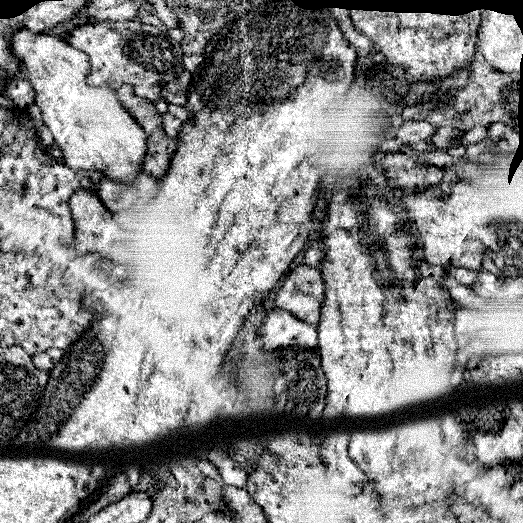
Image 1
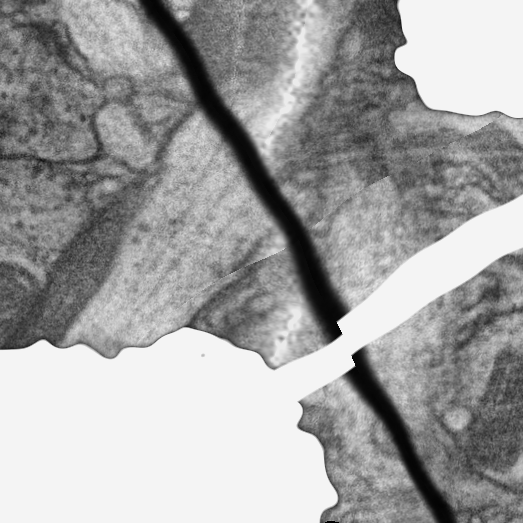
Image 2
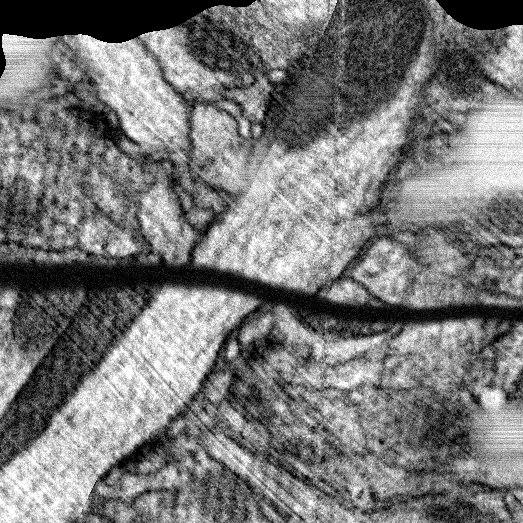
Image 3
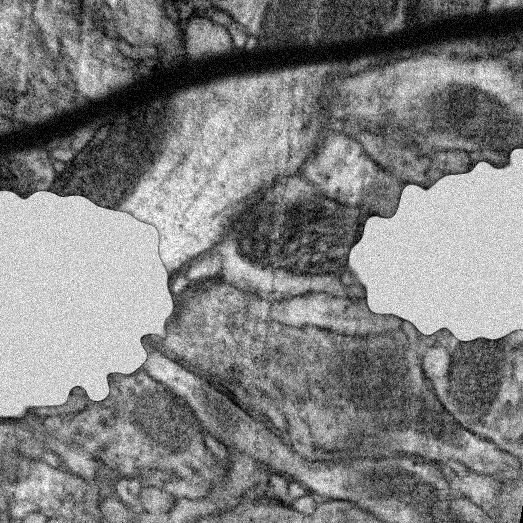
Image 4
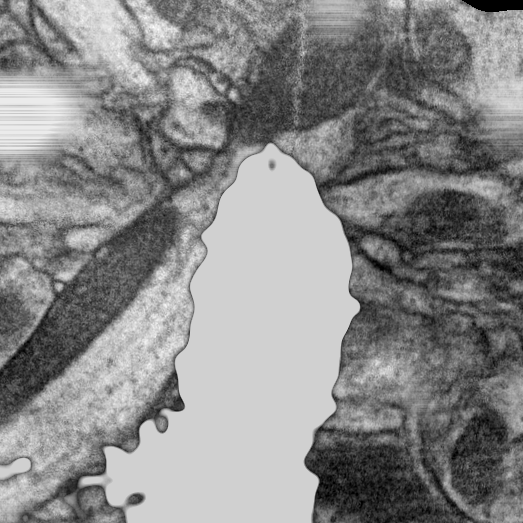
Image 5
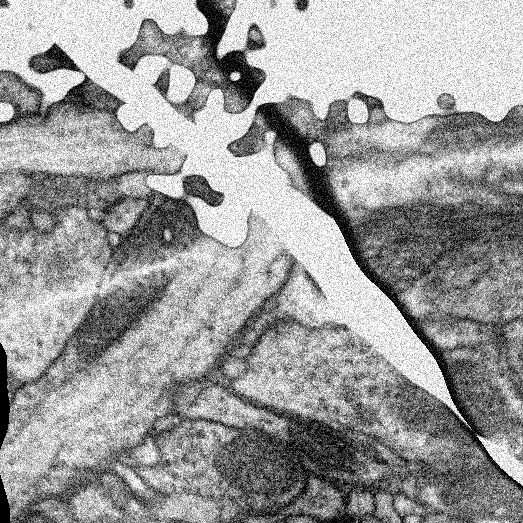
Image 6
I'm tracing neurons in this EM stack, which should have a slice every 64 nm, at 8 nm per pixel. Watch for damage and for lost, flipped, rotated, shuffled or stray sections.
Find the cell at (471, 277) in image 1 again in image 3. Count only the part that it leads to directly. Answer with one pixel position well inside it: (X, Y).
(484, 266)

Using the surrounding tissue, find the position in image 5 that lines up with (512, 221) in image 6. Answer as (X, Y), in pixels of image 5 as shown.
(433, 324)

